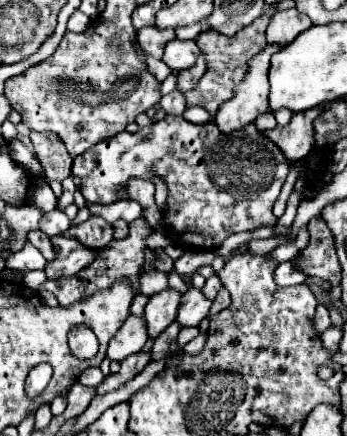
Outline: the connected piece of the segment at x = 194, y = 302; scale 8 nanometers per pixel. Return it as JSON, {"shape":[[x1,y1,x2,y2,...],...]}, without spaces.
{"shape":[[188,288,188,292,182,294,176,322,180,322,180,326,200,326,200,322,208,316,210,306,212,302,204,298,198,288]]}

